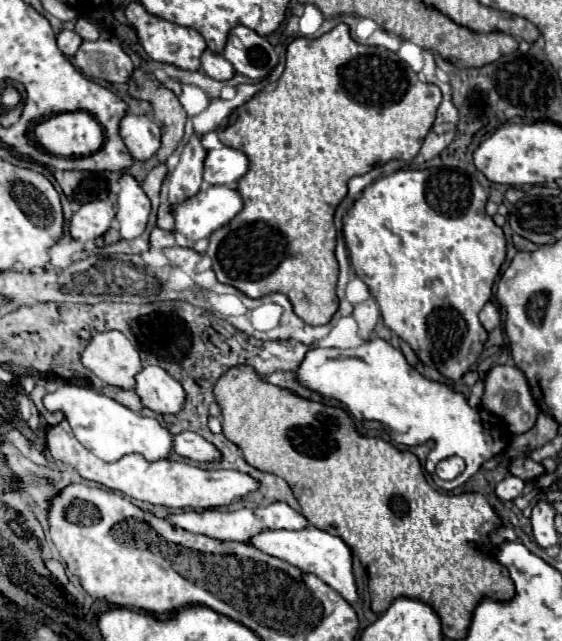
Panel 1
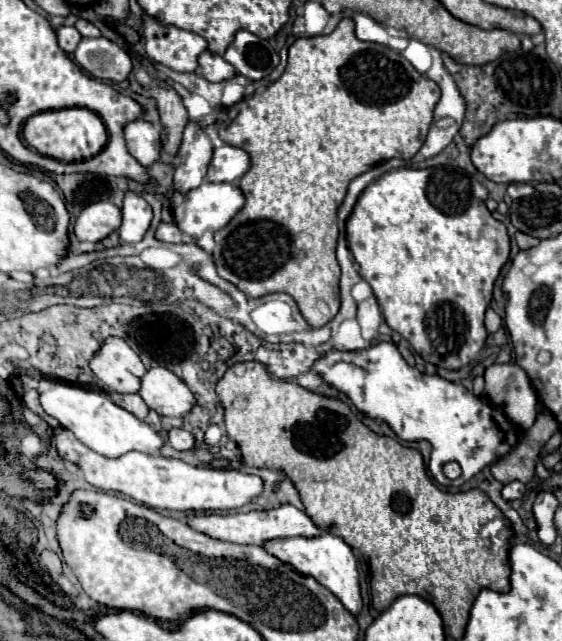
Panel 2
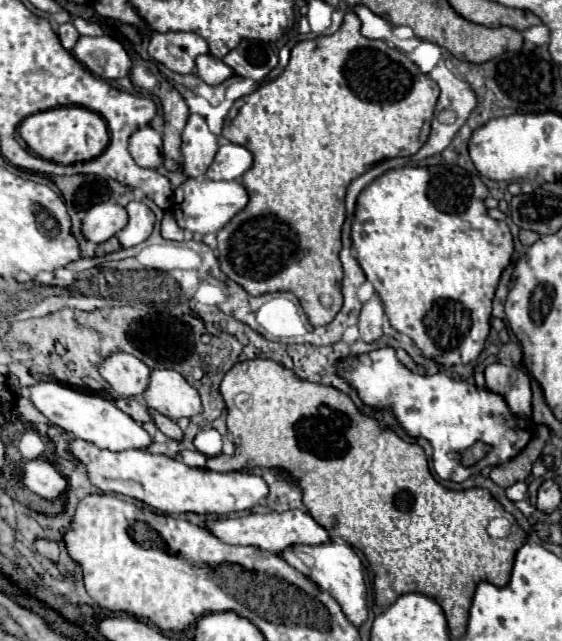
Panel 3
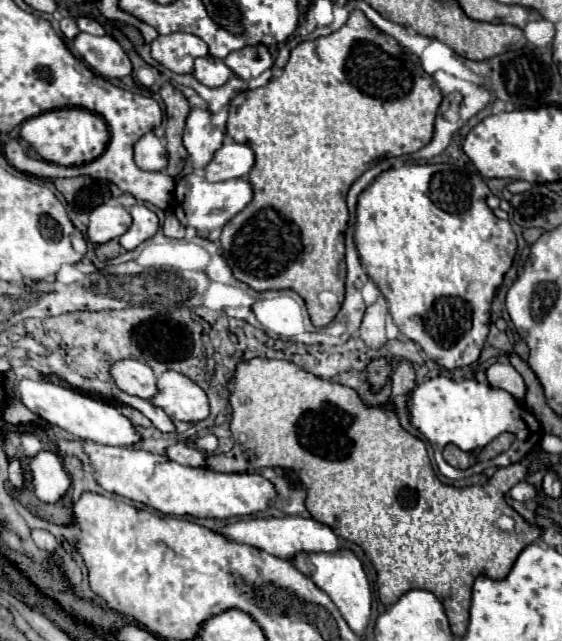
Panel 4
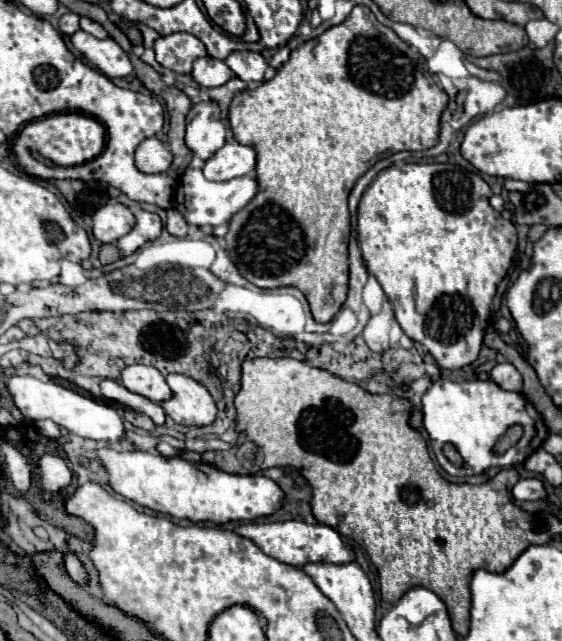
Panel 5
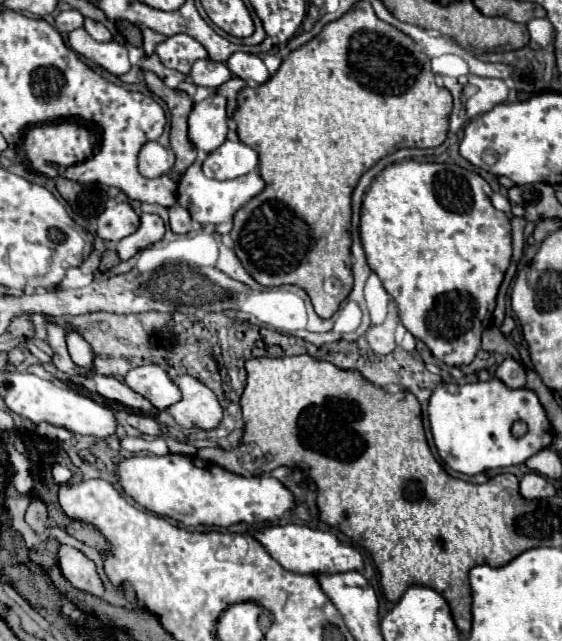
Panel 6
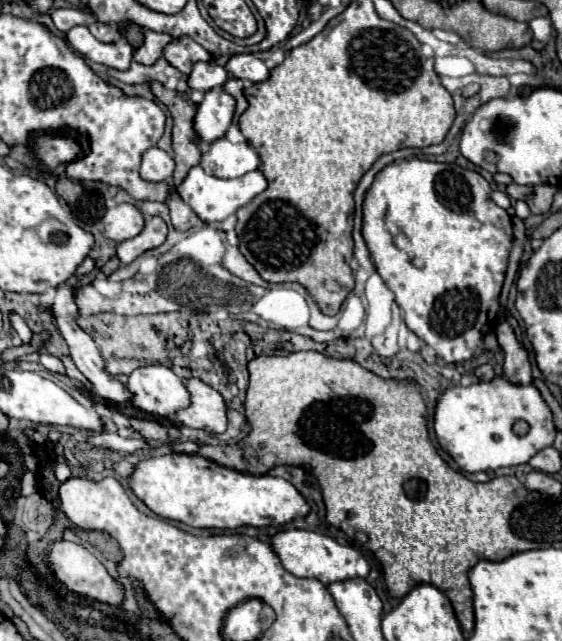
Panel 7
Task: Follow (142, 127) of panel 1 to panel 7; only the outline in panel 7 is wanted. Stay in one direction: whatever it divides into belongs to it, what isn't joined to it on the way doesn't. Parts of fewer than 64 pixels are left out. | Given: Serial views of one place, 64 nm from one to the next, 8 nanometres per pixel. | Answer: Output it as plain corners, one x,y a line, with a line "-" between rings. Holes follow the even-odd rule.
154,146
142,156
142,166
140,166
142,180
166,182
168,178
172,178
172,172
174,172
174,160
164,150

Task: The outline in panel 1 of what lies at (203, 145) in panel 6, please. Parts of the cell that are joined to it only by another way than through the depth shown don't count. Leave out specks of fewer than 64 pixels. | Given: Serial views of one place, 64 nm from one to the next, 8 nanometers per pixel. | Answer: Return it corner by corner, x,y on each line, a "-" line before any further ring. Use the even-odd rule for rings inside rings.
192,134
188,144
180,154
180,162
170,174
170,188
168,188
168,202
172,206
192,198
202,186
202,172
204,160
208,150
202,146
202,138

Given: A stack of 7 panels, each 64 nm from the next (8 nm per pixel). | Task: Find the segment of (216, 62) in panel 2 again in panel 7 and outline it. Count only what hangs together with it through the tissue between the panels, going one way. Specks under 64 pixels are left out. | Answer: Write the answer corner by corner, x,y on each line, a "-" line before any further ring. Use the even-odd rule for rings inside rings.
196,62
190,76
188,76
188,86
192,90
208,92
216,86
222,86
228,80
226,68
222,68
216,62

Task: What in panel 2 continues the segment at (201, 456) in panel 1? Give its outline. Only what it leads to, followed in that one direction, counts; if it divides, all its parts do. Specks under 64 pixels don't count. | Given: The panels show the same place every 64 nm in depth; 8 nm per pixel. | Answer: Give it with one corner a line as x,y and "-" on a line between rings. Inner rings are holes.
170,428
170,430
168,430
168,442
170,442
172,448
176,448
176,450
190,450
190,448
196,444
194,436
192,436
190,432
182,430
182,428

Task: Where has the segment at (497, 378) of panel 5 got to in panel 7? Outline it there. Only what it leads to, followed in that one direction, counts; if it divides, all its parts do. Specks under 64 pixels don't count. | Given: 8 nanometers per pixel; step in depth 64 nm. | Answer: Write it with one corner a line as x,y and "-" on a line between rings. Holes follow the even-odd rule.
504,320
496,328
496,338
504,350
504,376
514,384
532,384
532,370
526,348
518,342
512,326

